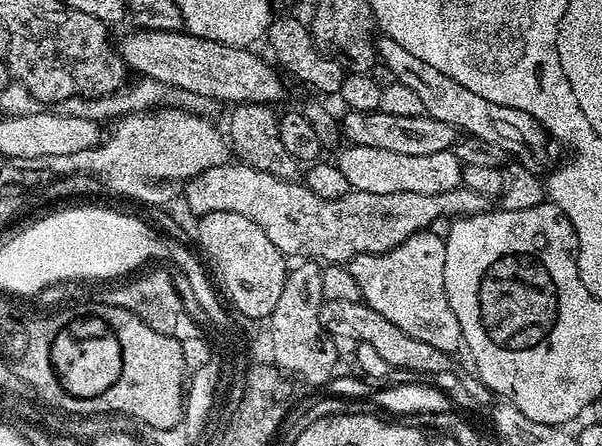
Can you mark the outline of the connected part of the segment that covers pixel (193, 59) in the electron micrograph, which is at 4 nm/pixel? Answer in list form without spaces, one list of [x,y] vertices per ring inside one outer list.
[[[135,29],[123,42],[118,42],[117,48],[132,74],[208,96],[218,103],[228,101],[231,107],[245,103],[275,107],[283,97],[280,70],[270,60],[262,61],[257,54],[250,53],[247,47],[226,45],[186,31]]]

